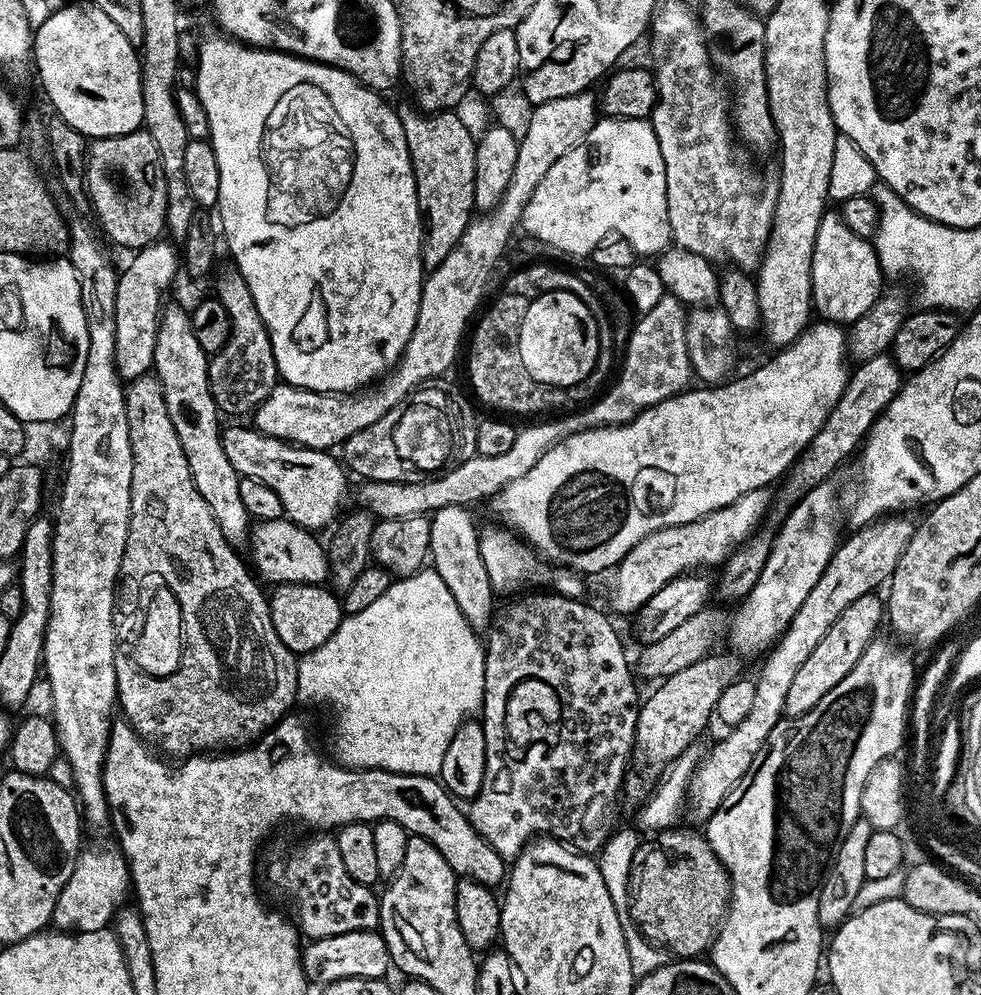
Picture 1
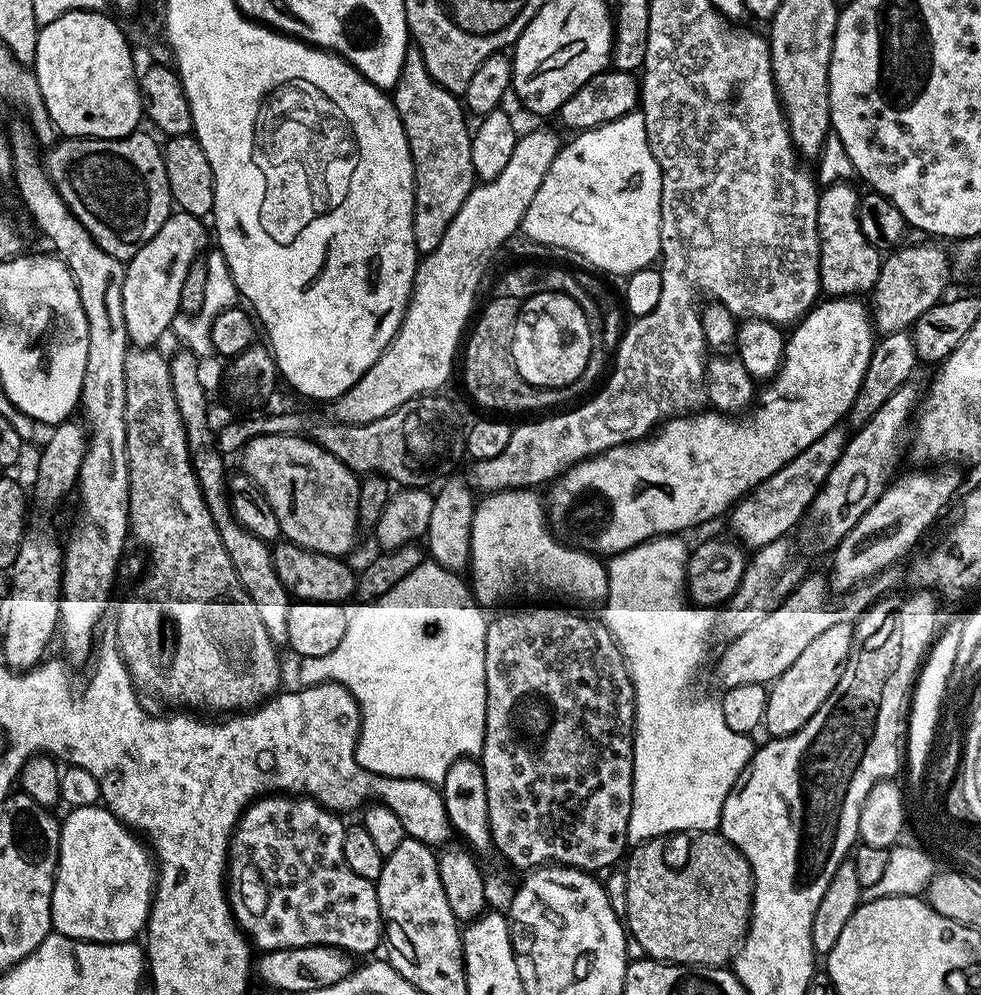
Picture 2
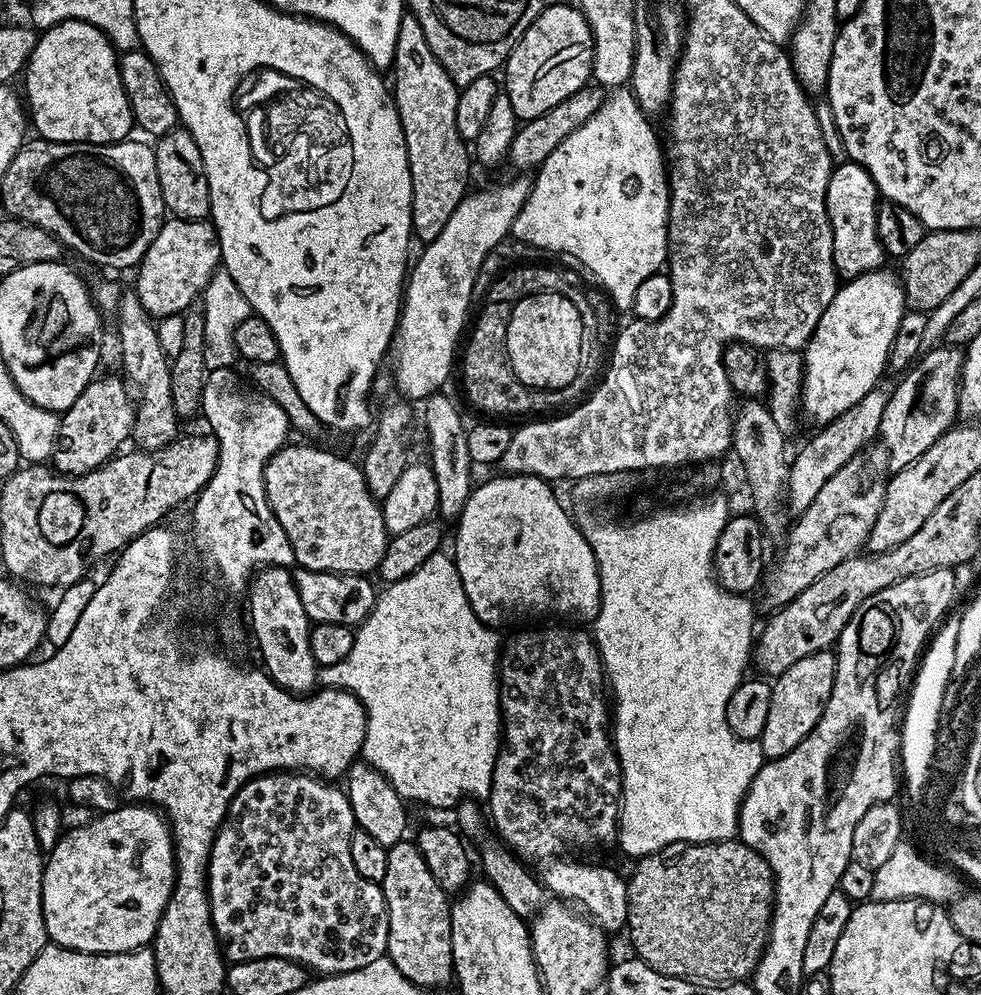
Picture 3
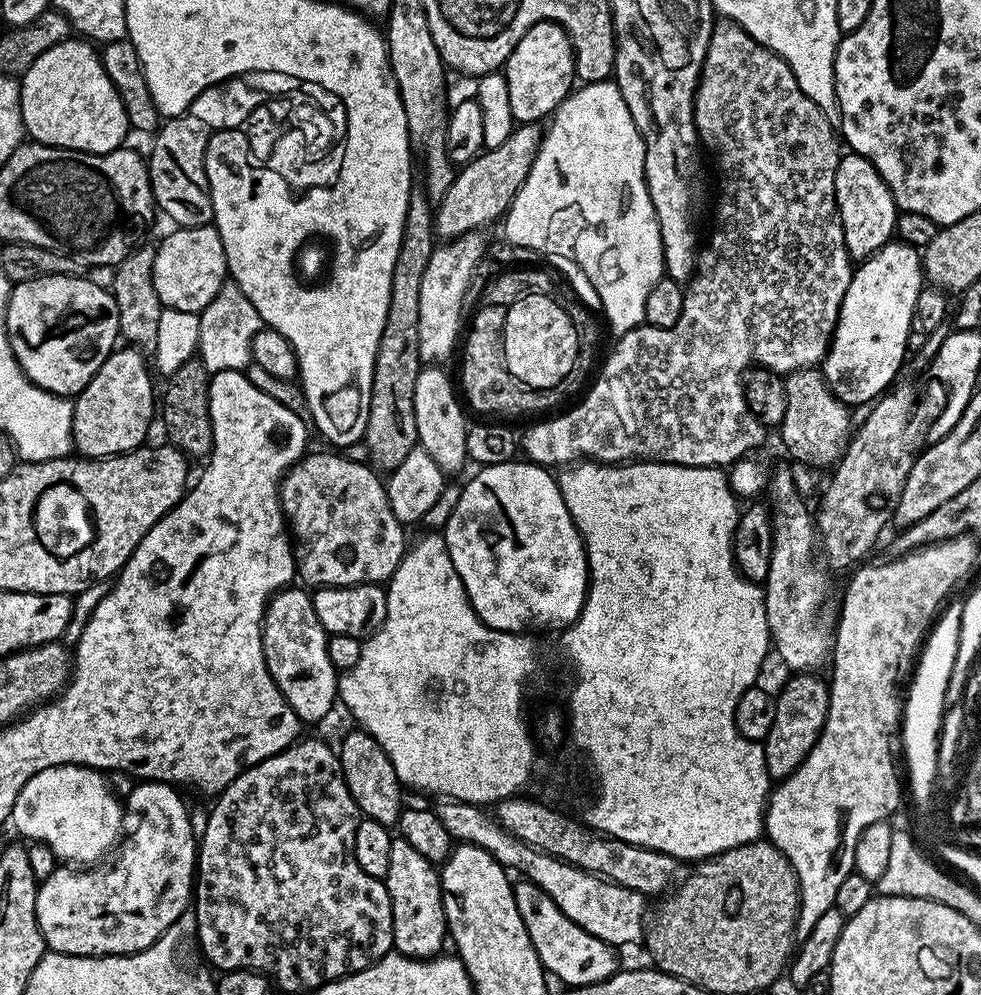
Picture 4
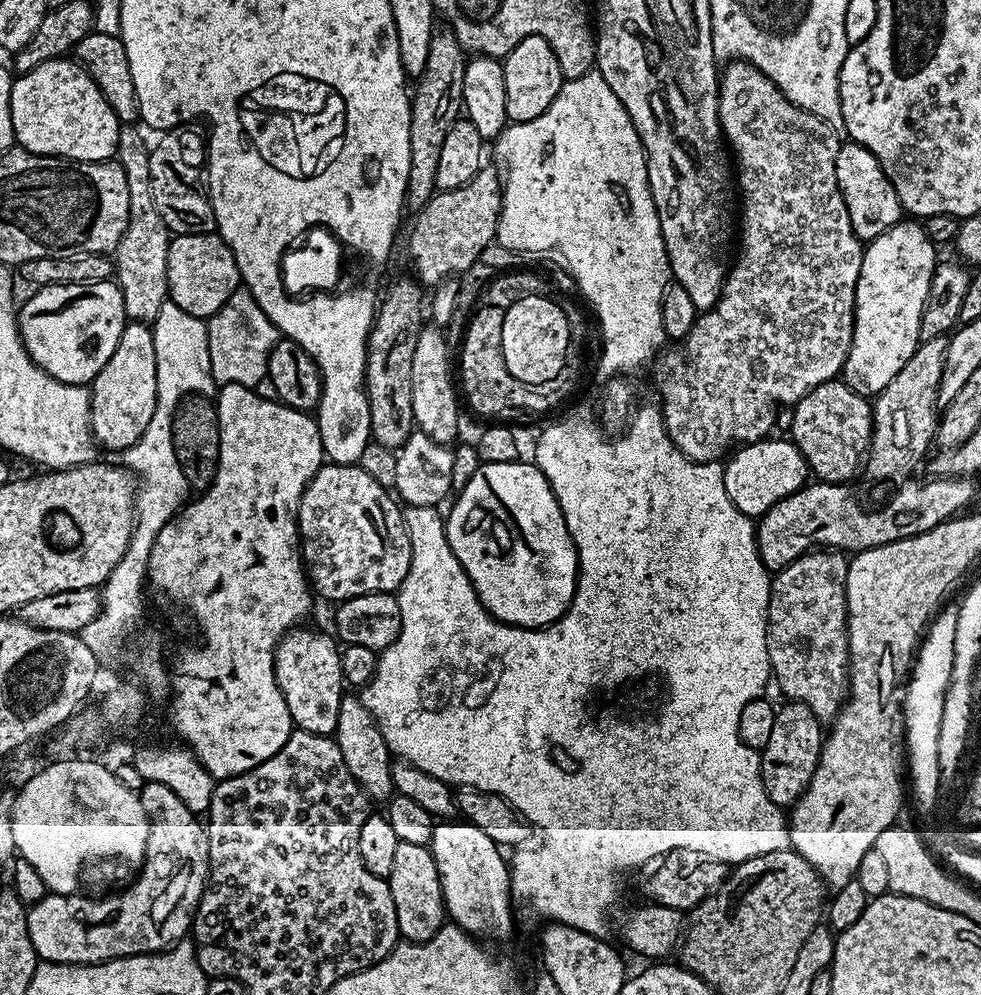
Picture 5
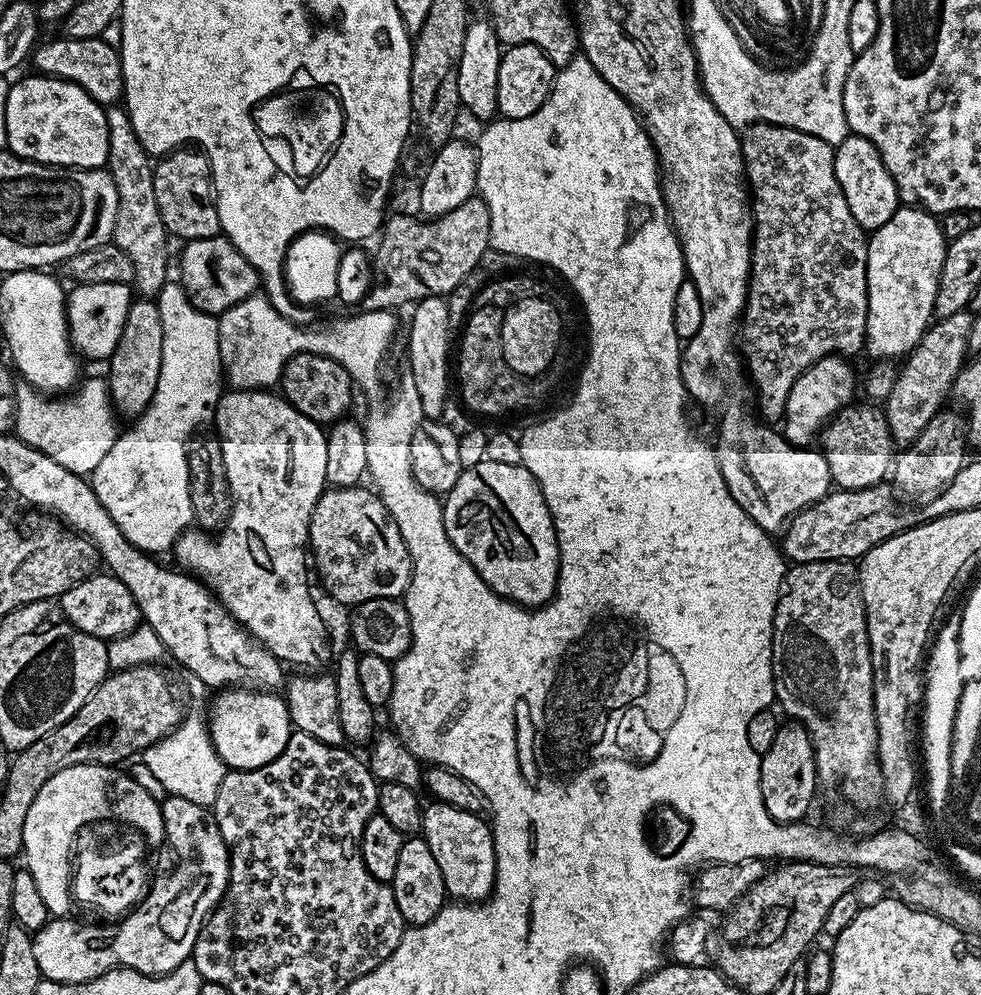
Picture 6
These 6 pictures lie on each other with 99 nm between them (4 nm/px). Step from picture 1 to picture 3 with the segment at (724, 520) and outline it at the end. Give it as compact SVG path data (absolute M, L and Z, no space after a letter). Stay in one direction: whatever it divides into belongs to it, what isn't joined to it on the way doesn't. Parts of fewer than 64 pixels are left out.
M877 386L872 388L871 392L860 399L850 408L850 410L844 411L838 419L832 421L829 424L823 425L818 431L816 436L812 437L796 455L793 455L791 462L789 463L788 481L785 484L786 502L789 509L792 508L793 513L799 514L806 510L806 507L810 506L810 502L814 500L815 495L822 490L826 482L830 480L850 460L850 458L859 455L864 449L863 446L866 442L872 441L879 435L880 424L882 420L882 413L886 408L886 403L892 397L891 389L884 386Z

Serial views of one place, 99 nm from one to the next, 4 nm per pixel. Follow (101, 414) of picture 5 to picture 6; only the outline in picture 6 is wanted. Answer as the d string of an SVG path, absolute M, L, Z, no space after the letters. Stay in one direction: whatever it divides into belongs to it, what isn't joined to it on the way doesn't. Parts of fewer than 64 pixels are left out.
M133 299L126 314L126 322L122 326L122 338L118 338L118 346L106 367L112 407L121 417L135 418L143 414L154 398L158 374L162 370L162 314L158 314L155 299Z

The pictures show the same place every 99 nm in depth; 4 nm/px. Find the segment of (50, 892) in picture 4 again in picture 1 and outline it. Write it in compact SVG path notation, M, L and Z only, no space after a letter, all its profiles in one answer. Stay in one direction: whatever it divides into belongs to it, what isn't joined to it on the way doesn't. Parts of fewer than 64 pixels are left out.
M85 847L76 859L74 874L62 890L52 915L52 924L60 930L73 933L102 930L111 925L115 915L120 911L124 900L130 896L130 877L128 861L124 859L119 847L88 848Z

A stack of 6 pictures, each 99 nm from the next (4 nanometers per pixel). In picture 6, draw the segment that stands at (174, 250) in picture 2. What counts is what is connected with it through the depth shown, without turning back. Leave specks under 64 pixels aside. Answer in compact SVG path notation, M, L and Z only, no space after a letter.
M221 234L210 238L198 238L187 241L180 252L179 283L184 285L184 292L190 302L198 310L208 312L211 316L219 317L220 313L230 310L238 302L257 295L261 287L260 276L242 258L242 254Z

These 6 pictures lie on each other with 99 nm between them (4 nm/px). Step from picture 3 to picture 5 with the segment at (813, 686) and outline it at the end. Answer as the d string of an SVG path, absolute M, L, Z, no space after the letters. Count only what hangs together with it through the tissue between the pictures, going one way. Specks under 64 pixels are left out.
M784 702L784 705L781 703L777 707L770 742L766 742L766 746L759 749L760 777L770 802L778 806L791 806L808 789L826 739L825 729L820 728L823 728L822 721L816 717L814 710L810 710L810 706Z

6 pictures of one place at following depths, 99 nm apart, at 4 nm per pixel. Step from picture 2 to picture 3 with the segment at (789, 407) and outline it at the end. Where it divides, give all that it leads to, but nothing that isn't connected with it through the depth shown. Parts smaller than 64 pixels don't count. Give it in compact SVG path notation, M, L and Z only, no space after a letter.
M889 270L867 272L861 276L853 276L841 283L836 289L830 306L818 318L818 326L802 349L804 358L804 391L802 393L802 412L810 419L817 420L823 426L838 419L846 410L872 388L881 383L880 375L888 368L888 355L894 342L894 334L898 330L898 322L906 311L906 293L899 275Z

